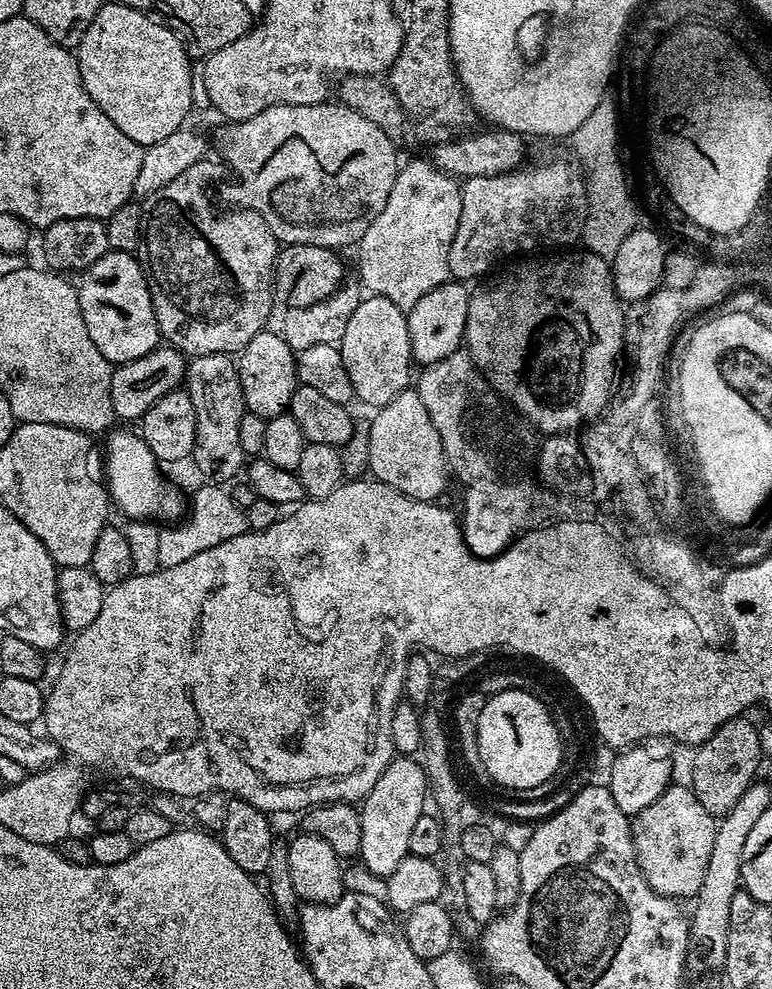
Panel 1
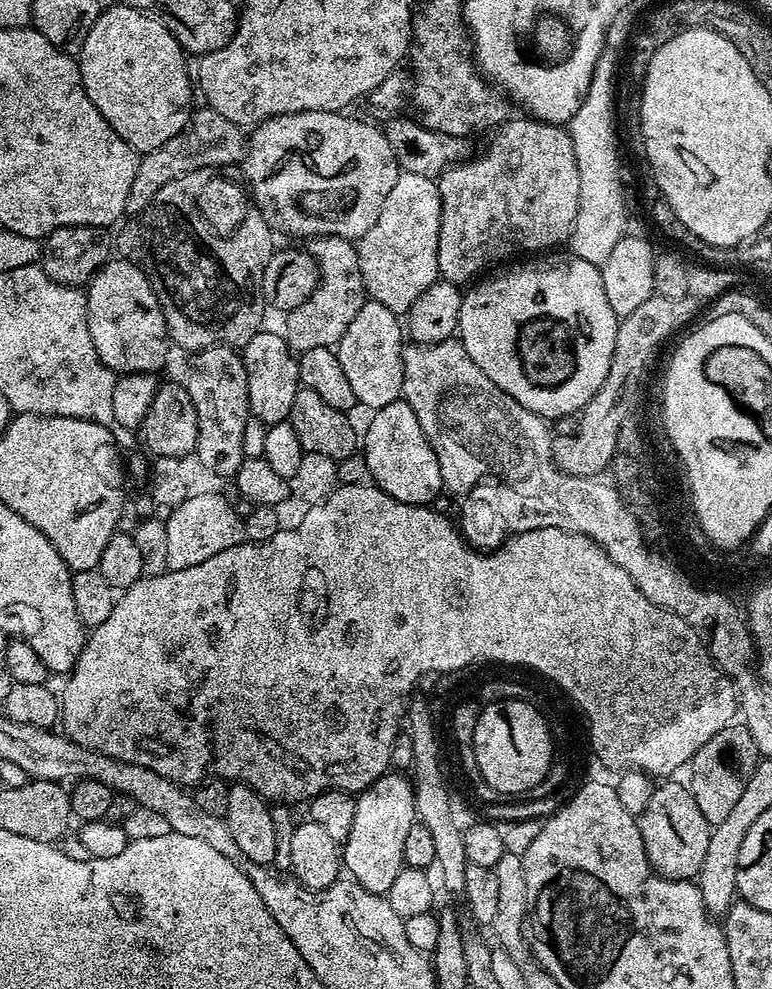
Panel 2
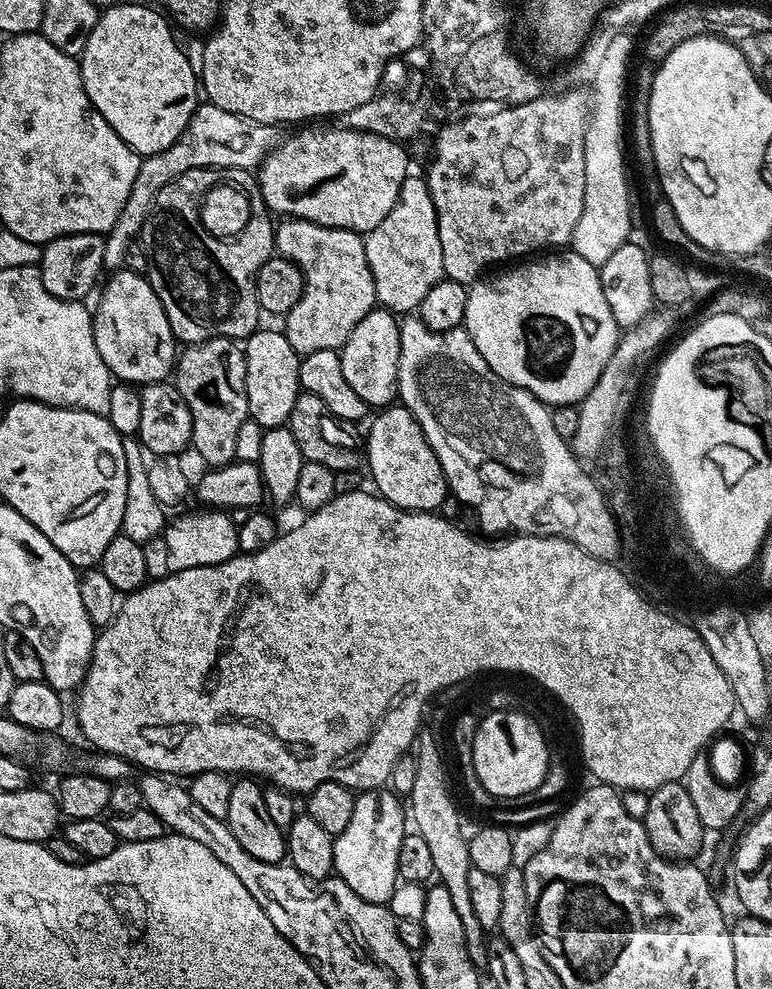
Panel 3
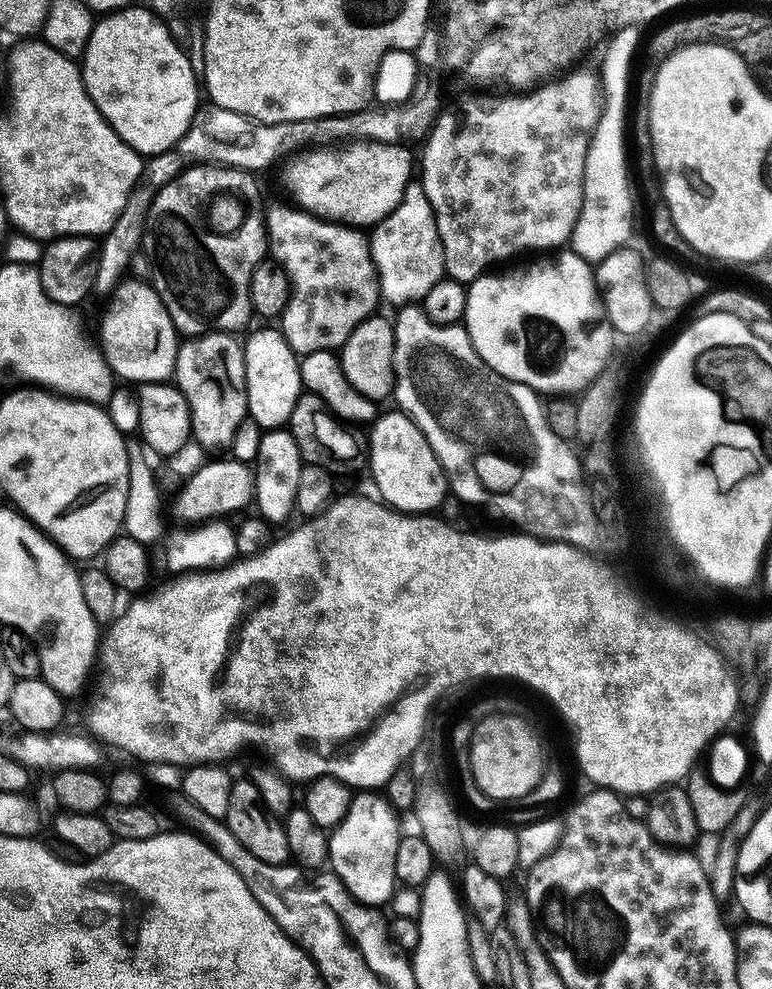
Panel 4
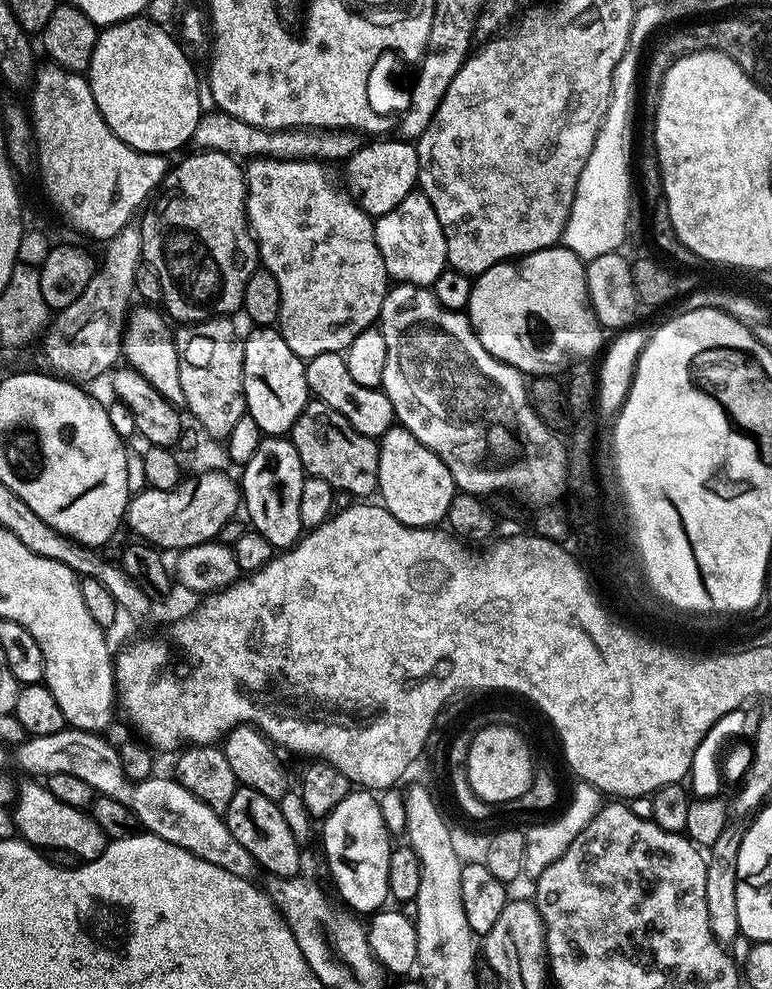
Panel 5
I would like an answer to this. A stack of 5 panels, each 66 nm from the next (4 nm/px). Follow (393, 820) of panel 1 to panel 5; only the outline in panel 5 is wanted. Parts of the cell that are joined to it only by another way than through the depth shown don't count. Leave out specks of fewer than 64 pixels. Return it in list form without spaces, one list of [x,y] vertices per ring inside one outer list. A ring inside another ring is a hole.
[[[353,790],[334,806],[329,816],[323,817],[322,824],[324,856],[328,859],[332,880],[340,891],[339,899],[356,914],[381,911],[390,900],[388,875],[394,841],[386,830],[386,822],[382,822],[379,799],[371,791]]]

